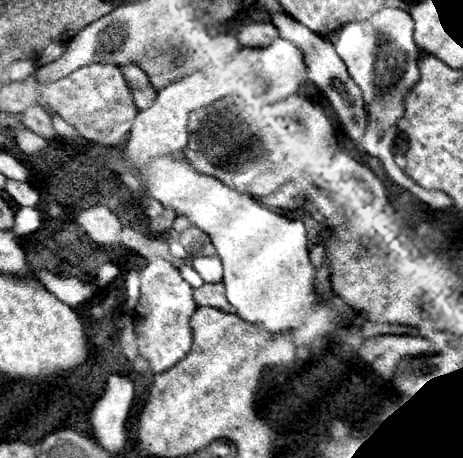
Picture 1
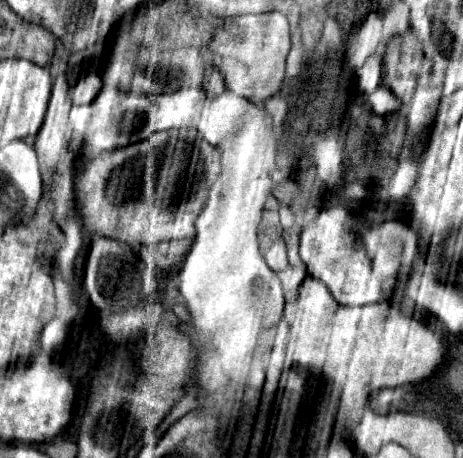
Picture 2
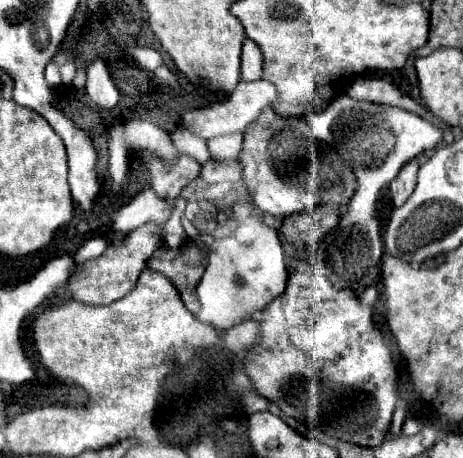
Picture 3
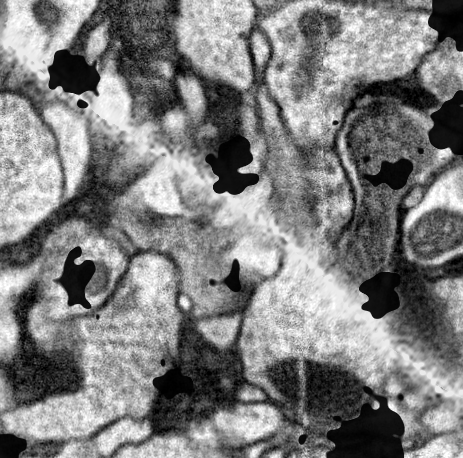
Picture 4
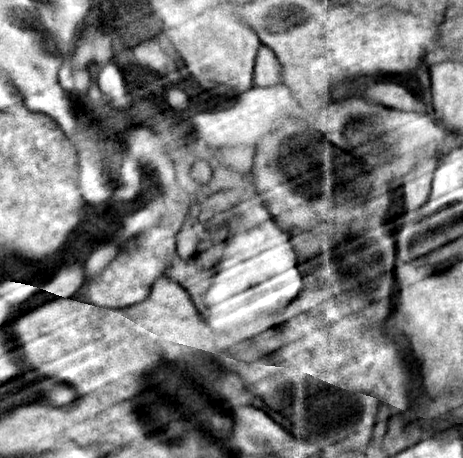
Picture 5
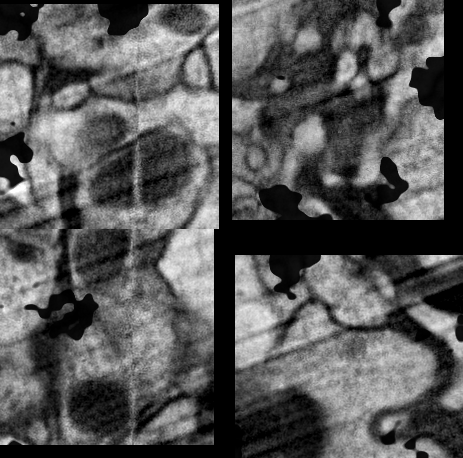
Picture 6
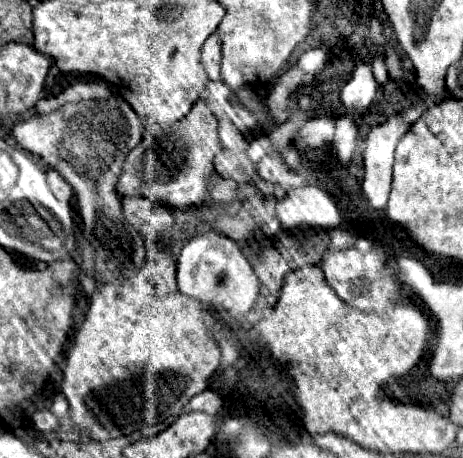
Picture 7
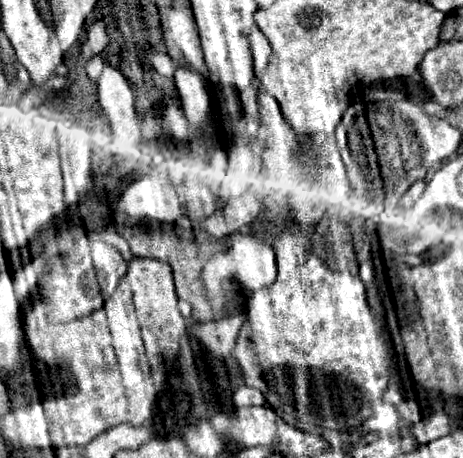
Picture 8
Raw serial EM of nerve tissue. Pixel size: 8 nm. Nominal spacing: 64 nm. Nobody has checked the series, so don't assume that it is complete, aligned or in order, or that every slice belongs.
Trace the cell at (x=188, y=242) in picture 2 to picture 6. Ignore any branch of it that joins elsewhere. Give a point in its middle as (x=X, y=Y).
(x=141, y=233)

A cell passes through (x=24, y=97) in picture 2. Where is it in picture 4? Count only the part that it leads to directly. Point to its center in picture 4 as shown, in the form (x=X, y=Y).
(x=451, y=72)

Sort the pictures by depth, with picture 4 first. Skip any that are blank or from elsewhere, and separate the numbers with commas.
4, 8, 7, 3, 5, 6, 1, 2

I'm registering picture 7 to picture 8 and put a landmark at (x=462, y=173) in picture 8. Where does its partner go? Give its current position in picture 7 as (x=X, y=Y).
(x=11, y=169)

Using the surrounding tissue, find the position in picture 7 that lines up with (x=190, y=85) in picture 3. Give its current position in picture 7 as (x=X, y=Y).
(x=272, y=85)

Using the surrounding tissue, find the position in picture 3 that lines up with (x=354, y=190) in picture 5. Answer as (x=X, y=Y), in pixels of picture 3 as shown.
(x=340, y=185)

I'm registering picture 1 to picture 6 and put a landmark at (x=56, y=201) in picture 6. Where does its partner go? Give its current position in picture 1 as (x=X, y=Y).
(x=339, y=106)

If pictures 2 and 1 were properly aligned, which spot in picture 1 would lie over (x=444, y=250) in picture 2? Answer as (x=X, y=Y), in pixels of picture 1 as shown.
(x=77, y=376)

